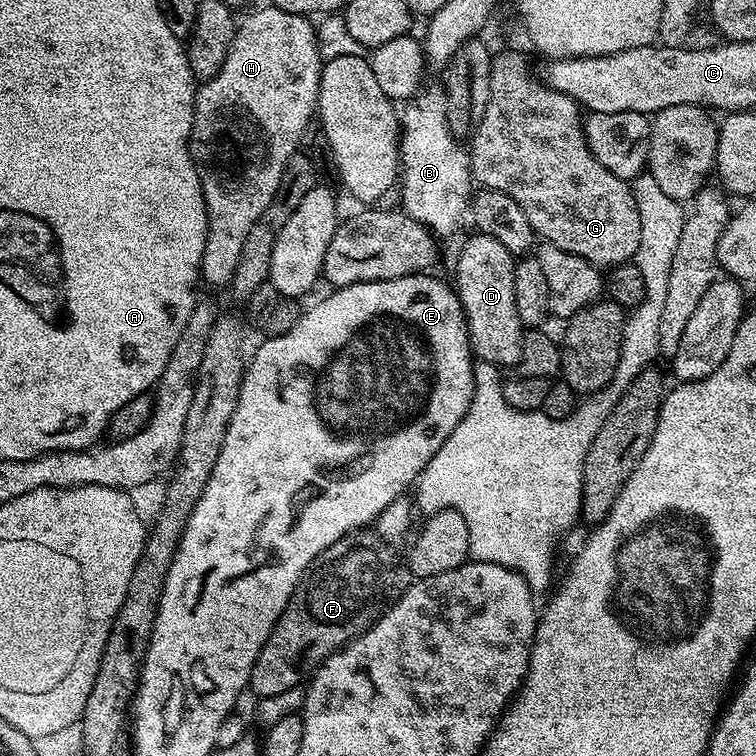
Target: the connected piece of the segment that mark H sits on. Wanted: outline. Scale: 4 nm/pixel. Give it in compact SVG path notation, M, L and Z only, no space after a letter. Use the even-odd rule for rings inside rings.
M265 6L239 21L230 54L222 62L222 70L214 78L203 81L196 89L196 105L192 115L192 137L188 145L192 161L202 182L204 201L208 211L208 237L206 250L200 263L200 278L212 288L227 289L238 266L238 254L250 226L258 222L258 214L270 206L274 190L286 170L286 162L297 155L300 139L317 115L316 99L320 89L322 57L316 37L317 25L311 24L304 14L287 12L281 8Z

